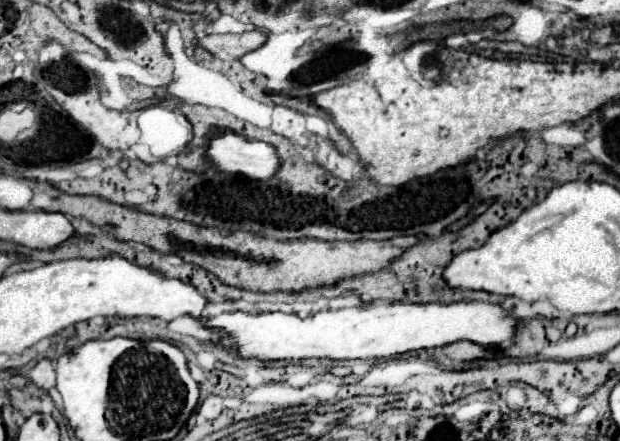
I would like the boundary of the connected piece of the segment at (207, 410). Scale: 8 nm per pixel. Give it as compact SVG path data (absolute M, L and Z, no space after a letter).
M217 395L207 397L199 407L199 415L203 415L205 419L215 419L221 415L221 411L223 411L223 399Z

